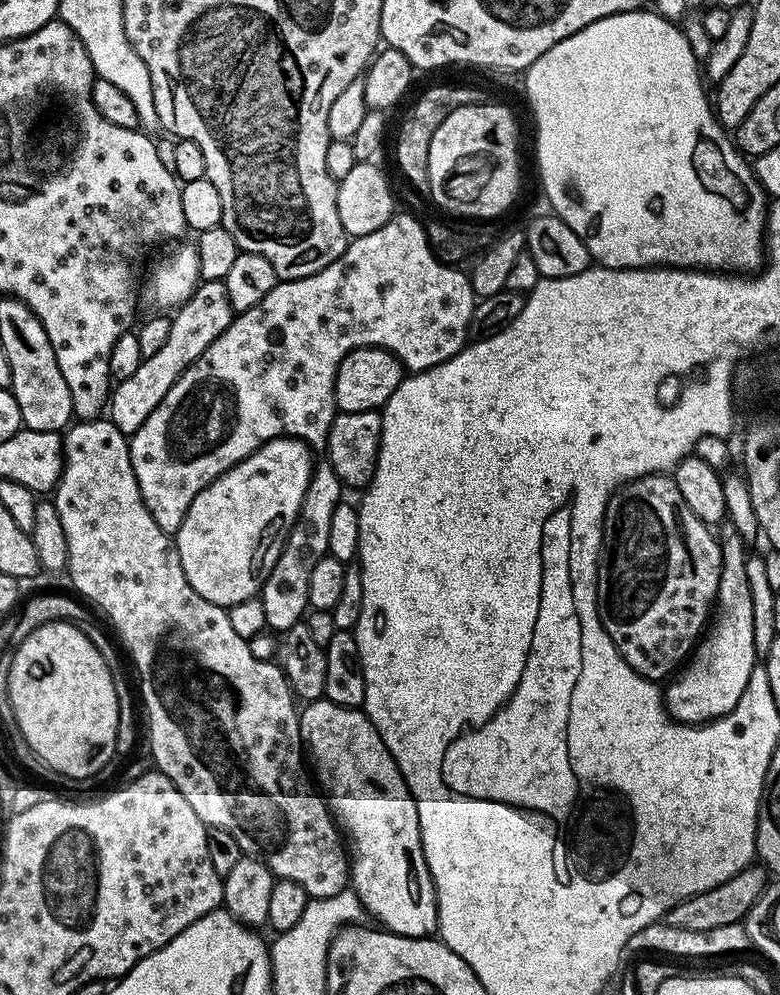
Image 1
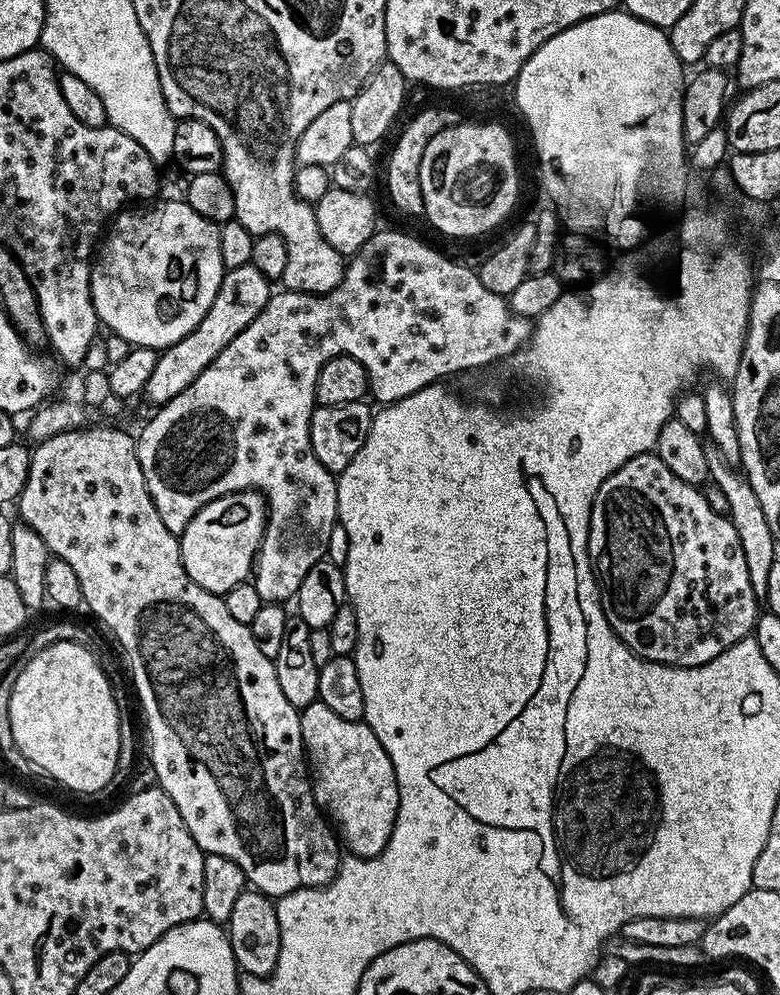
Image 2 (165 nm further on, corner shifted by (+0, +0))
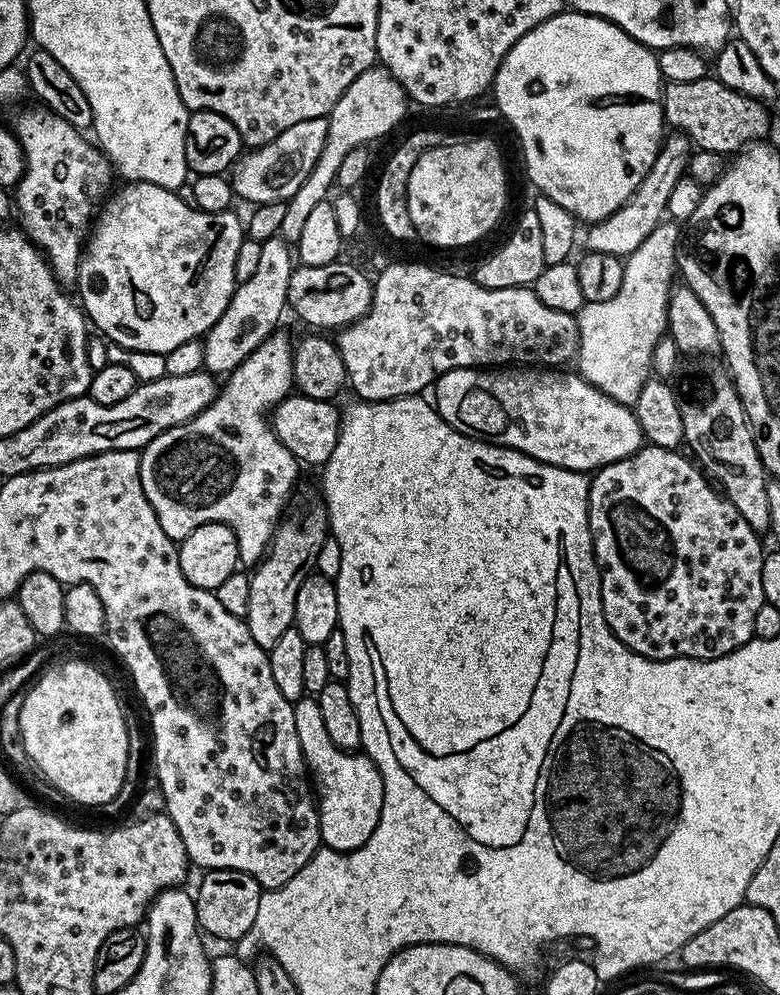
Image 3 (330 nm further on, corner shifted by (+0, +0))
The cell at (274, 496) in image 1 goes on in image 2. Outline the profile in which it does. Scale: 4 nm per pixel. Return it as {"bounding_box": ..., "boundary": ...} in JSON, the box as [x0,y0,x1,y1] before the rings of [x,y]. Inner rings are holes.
{"bounding_box":[179,491,268,594],"boundary":[[[259,491],[231,492],[222,498],[214,498],[214,502],[202,506],[202,510],[198,510],[183,532],[179,533],[180,553],[186,566],[186,574],[190,574],[190,578],[198,582],[198,586],[217,594],[229,592],[234,586],[245,583],[253,575],[256,554],[260,551],[267,524],[268,505]]]}

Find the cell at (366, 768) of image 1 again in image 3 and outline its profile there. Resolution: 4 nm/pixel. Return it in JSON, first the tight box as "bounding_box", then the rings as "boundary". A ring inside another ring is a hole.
{"bounding_box":[292,698,384,852],"boundary":[[[301,698],[292,705],[294,710],[294,730],[298,730],[298,742],[304,755],[304,767],[310,773],[315,795],[318,797],[320,814],[320,839],[323,847],[333,852],[353,852],[374,834],[382,814],[384,801],[384,783],[378,766],[369,756],[360,750],[349,750],[334,746],[330,742],[330,734],[326,734],[326,726],[322,726],[322,710],[315,698]]]}

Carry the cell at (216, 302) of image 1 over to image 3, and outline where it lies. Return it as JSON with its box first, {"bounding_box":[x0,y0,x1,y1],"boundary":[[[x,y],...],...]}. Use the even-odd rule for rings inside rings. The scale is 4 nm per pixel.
{"bounding_box":[203,238,294,378],"boundary":[[[279,238],[263,241],[258,270],[254,270],[254,274],[246,278],[246,282],[237,284],[222,318],[218,318],[218,322],[214,322],[212,329],[203,337],[203,371],[216,378],[233,372],[270,333],[277,331],[279,324],[276,323],[288,308],[293,267],[294,252],[289,244]]]}

